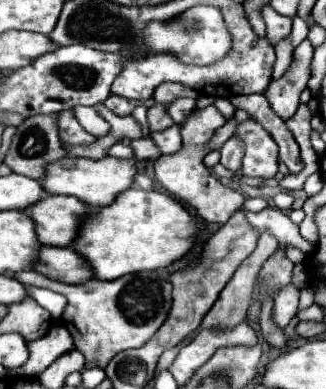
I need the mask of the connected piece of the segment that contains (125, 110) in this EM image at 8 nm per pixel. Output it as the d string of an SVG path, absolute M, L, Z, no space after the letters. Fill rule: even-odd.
M109 95L109 99L105 101L105 107L120 117L130 115L137 105L139 105L139 101L127 101L117 95Z

